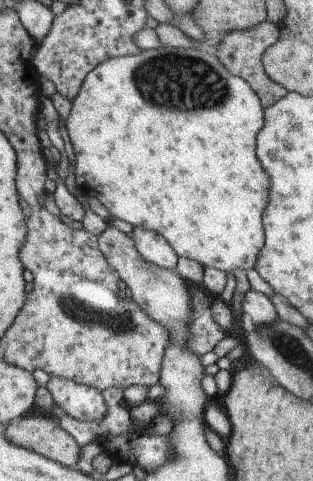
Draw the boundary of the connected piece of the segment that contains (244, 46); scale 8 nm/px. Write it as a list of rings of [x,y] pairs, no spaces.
[[[268,20],[250,30],[236,30],[226,33],[224,34],[224,39],[217,45],[218,60],[232,74],[244,77],[244,80],[247,80],[252,85],[252,88],[259,93],[265,109],[279,103],[290,92],[284,85],[270,78],[263,62],[264,53],[279,41],[280,34],[282,34],[281,25]]]

